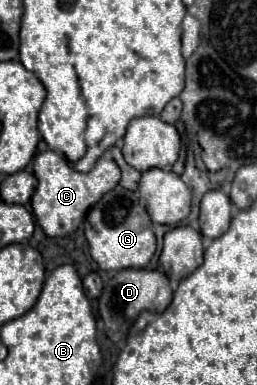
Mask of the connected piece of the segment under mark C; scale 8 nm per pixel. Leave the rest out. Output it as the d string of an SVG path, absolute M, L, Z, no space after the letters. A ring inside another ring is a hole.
M55 151L39 153L33 161L33 169L35 169L35 177L39 181L37 189L33 193L33 199L31 199L33 215L35 215L37 223L41 225L41 229L45 231L45 235L49 235L49 237L63 237L63 235L73 233L85 219L89 207L95 205L105 193L113 191L121 179L121 171L115 161L101 157L89 173L79 173L79 171L71 169L65 163L65 159L61 155L57 155Z

